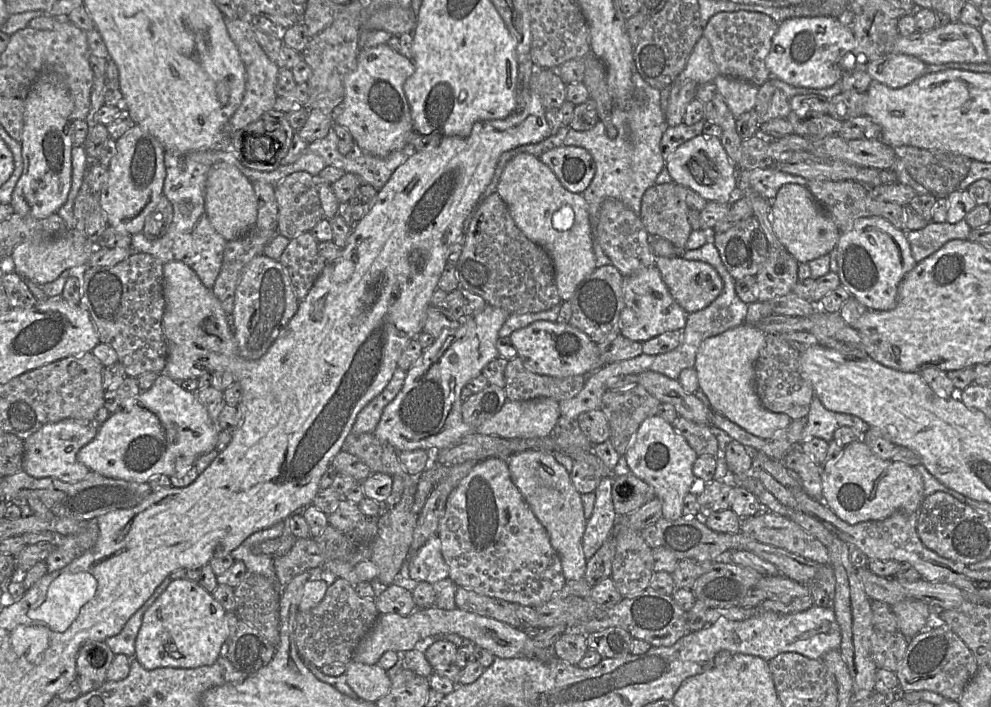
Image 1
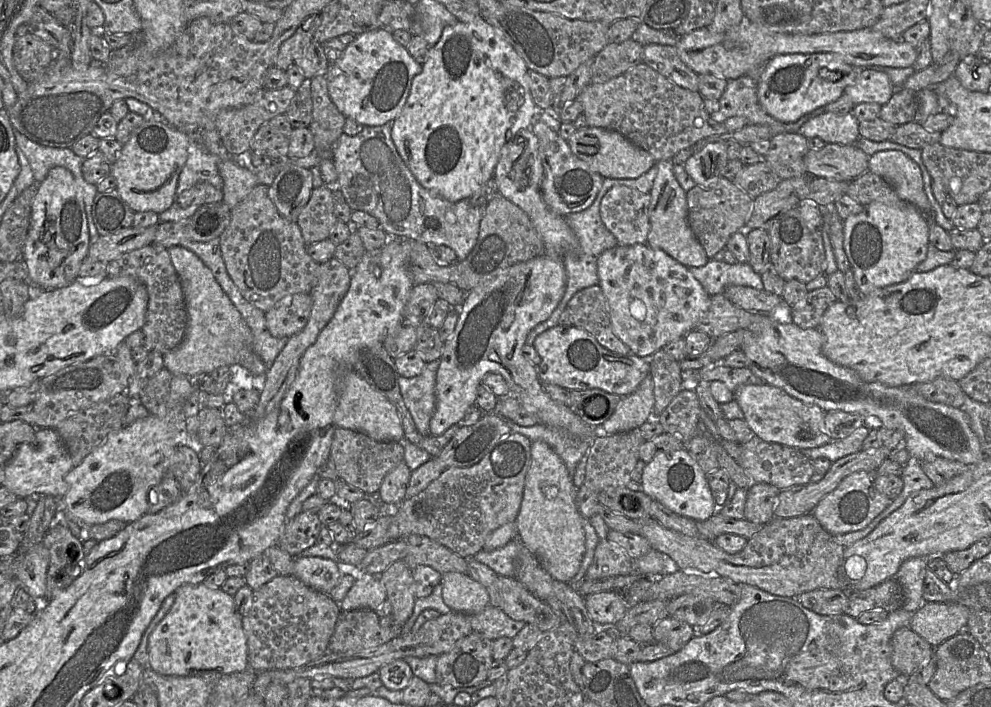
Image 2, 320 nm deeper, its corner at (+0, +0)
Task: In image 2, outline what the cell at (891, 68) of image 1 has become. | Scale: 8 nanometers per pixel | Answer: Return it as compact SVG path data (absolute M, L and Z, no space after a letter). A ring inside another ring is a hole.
M864 68L858 71L856 82L845 88L854 105L860 103L886 104L895 92L896 87L889 76L880 70Z

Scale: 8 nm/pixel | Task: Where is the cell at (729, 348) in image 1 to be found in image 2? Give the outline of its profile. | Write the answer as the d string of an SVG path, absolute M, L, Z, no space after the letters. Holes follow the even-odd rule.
M748 384L742 385L734 392L734 399L738 402L744 413L744 420L751 430L759 438L766 442L779 443L796 449L815 448L829 443L831 439L825 433L824 416L825 411L819 406L807 404L791 395L786 391L776 386L763 384Z

